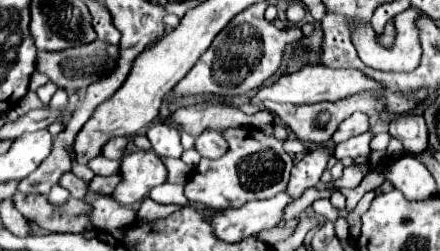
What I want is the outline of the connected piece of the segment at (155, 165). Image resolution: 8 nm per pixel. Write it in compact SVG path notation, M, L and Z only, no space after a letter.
M137 151L125 155L121 161L123 183L115 189L113 199L123 205L133 205L147 197L147 193L167 181L167 169L153 151Z

